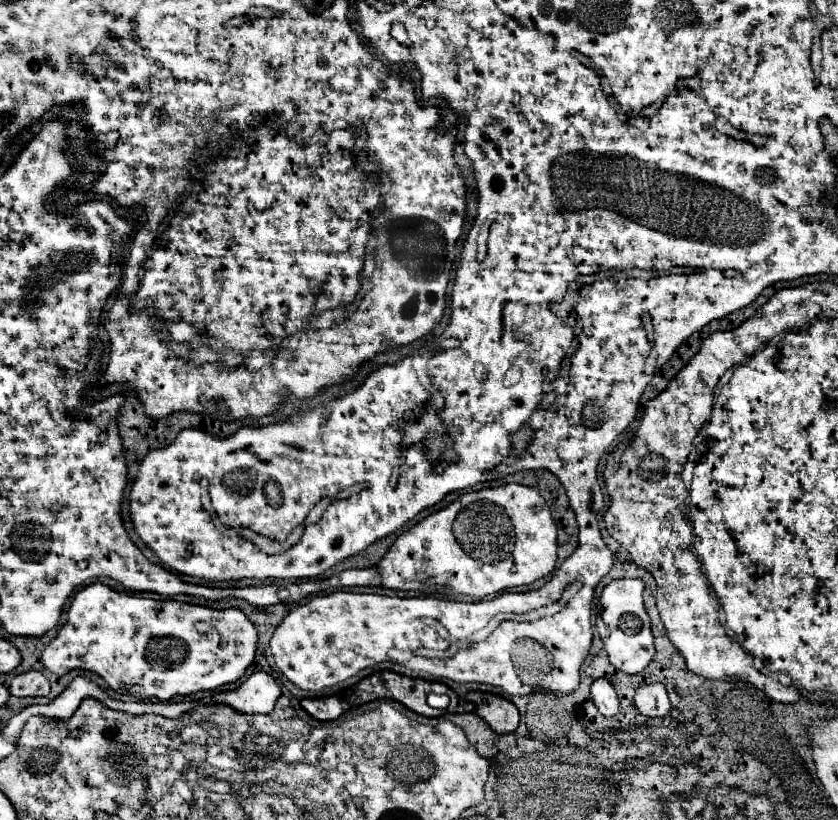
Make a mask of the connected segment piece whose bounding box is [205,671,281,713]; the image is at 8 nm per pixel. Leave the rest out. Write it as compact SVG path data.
M257 671L237 689L215 693L211 699L205 699L205 703L227 703L241 713L271 713L279 697L281 689L277 681L265 671Z

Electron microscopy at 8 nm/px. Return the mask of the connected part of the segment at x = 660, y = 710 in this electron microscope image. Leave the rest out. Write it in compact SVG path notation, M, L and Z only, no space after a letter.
M661 683L643 685L635 693L635 707L645 717L665 717L671 709L667 689Z

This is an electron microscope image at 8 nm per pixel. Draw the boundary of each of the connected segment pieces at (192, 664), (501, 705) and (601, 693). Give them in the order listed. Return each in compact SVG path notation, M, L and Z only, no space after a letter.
M93 583L75 595L65 625L59 629L57 637L45 647L41 661L45 669L57 677L63 677L73 669L85 669L99 673L117 693L133 693L139 697L157 697L167 701L175 695L213 691L221 685L235 683L253 663L257 641L257 627L245 617L243 611L235 607L213 609L183 601L133 597L125 591L111 589L109 585Z
M469 691L467 701L475 703L475 713L483 721L487 721L495 733L499 735L515 733L519 725L519 711L511 701L503 699L501 695L483 693L483 691Z
M597 679L591 685L591 697L605 717L613 717L619 711L619 699L613 685L607 679Z

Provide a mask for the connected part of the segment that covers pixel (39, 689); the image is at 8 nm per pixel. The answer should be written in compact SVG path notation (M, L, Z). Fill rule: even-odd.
M27 671L13 677L9 693L15 697L45 697L49 695L49 679L39 671Z

